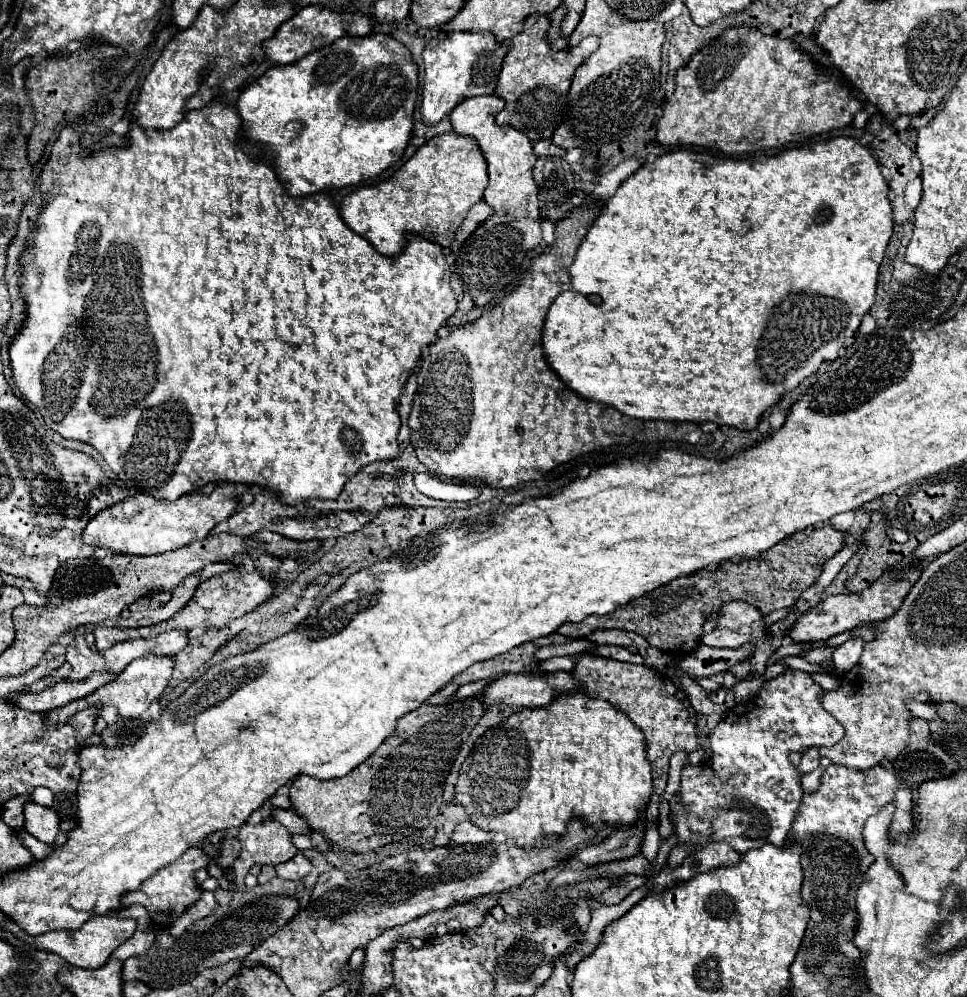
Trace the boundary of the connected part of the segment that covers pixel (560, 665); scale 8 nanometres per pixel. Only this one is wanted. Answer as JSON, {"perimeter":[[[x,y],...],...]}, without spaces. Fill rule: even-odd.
{"perimeter":[[[567,655],[567,657],[551,657],[551,659],[545,659],[545,661],[539,661],[539,667],[545,669],[547,673],[549,671],[571,671],[577,663],[575,659],[577,655]]]}

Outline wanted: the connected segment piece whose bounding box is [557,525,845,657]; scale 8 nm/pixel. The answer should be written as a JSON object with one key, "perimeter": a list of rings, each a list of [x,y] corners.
{"perimeter":[[[833,525],[797,531],[775,547],[763,551],[757,559],[743,559],[737,563],[725,561],[711,571],[701,569],[691,577],[681,577],[677,581],[671,581],[669,585],[663,585],[647,593],[645,597],[631,601],[625,607],[617,607],[617,611],[611,615],[593,615],[583,619],[581,623],[565,623],[557,629],[557,633],[579,639],[597,629],[625,629],[641,635],[649,645],[661,649],[667,655],[683,657],[697,649],[697,645],[701,643],[703,623],[709,615],[719,615],[725,601],[747,601],[763,615],[791,607],[807,587],[815,585],[825,561],[839,553],[843,545],[845,533],[835,529]]]}

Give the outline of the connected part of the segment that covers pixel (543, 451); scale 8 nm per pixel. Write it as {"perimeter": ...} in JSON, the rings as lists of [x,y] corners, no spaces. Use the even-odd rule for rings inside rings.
{"perimeter":[[[585,197],[585,203],[581,207],[575,207],[569,217],[561,219],[557,223],[557,229],[555,229],[555,243],[549,247],[547,253],[541,253],[537,257],[531,259],[531,267],[529,271],[525,273],[523,281],[519,283],[519,287],[515,287],[511,293],[505,295],[505,299],[501,303],[497,303],[493,309],[487,309],[479,319],[475,321],[467,321],[463,325],[459,325],[457,329],[451,329],[447,337],[443,339],[437,339],[433,345],[429,345],[429,353],[423,357],[421,361],[421,367],[419,367],[419,373],[417,373],[417,393],[415,393],[415,399],[413,399],[413,409],[411,409],[411,415],[409,415],[409,429],[411,429],[411,445],[415,447],[415,453],[417,453],[417,459],[429,469],[429,473],[437,475],[437,477],[459,477],[459,479],[483,479],[487,481],[491,487],[515,487],[523,481],[535,481],[542,478],[551,471],[553,467],[561,465],[561,463],[567,463],[569,459],[573,457],[579,457],[583,453],[591,453],[595,449],[601,449],[601,447],[607,447],[607,445],[615,445],[615,443],[631,443],[631,441],[653,441],[655,439],[655,431],[657,431],[657,439],[663,439],[663,441],[687,441],[687,443],[705,443],[705,433],[699,429],[697,423],[675,423],[675,421],[641,421],[641,419],[633,419],[633,417],[627,417],[623,413],[619,413],[617,409],[609,407],[609,405],[601,405],[601,403],[595,403],[595,401],[587,401],[583,397],[579,397],[575,391],[571,391],[561,379],[559,375],[553,375],[553,369],[549,367],[545,355],[543,355],[543,343],[541,343],[541,337],[543,337],[543,321],[545,321],[545,315],[547,315],[547,309],[551,307],[551,303],[555,301],[555,297],[559,293],[563,293],[571,281],[569,281],[569,267],[573,263],[573,257],[577,253],[577,247],[581,245],[583,237],[587,235],[587,231],[591,229],[593,221],[597,219],[599,211],[603,207],[603,201],[597,201],[593,197]]]}

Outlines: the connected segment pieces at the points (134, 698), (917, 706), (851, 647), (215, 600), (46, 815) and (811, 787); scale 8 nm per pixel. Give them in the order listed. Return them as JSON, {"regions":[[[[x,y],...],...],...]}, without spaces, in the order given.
{"regions":[[[[147,655],[147,657],[141,657],[141,659],[135,659],[133,663],[129,663],[125,667],[123,673],[119,673],[115,677],[115,681],[107,683],[105,687],[97,689],[95,693],[83,697],[83,699],[77,699],[65,707],[59,707],[59,709],[53,709],[47,713],[47,725],[53,727],[57,723],[65,723],[69,717],[73,717],[77,711],[85,709],[87,705],[95,705],[99,709],[103,707],[109,707],[109,705],[115,705],[119,709],[119,715],[121,717],[141,717],[147,707],[159,699],[159,695],[165,691],[165,687],[169,685],[169,679],[171,679],[171,673],[173,673],[173,667],[175,667],[175,659],[173,655]]],[[[909,701],[909,703],[907,703],[907,709],[909,709],[913,715],[917,715],[917,717],[923,718],[927,721],[936,715],[936,706],[931,705],[931,703]]],[[[849,639],[836,647],[832,655],[837,671],[845,673],[857,665],[861,651],[863,651],[861,639]]],[[[231,569],[227,573],[215,575],[203,585],[197,587],[197,593],[193,599],[177,613],[173,615],[173,629],[193,629],[193,627],[209,627],[217,625],[219,629],[227,625],[229,621],[253,611],[263,601],[267,601],[273,595],[273,579],[265,577],[261,571],[247,571],[247,569]]],[[[29,803],[25,807],[25,831],[35,839],[52,845],[59,832],[60,817],[53,808],[41,807],[37,803]]],[[[817,767],[815,771],[811,771],[811,773],[805,773],[803,775],[803,779],[801,779],[801,785],[805,787],[805,793],[813,793],[817,787],[819,787],[819,777],[823,775],[823,771],[825,771],[825,767]]]]}

